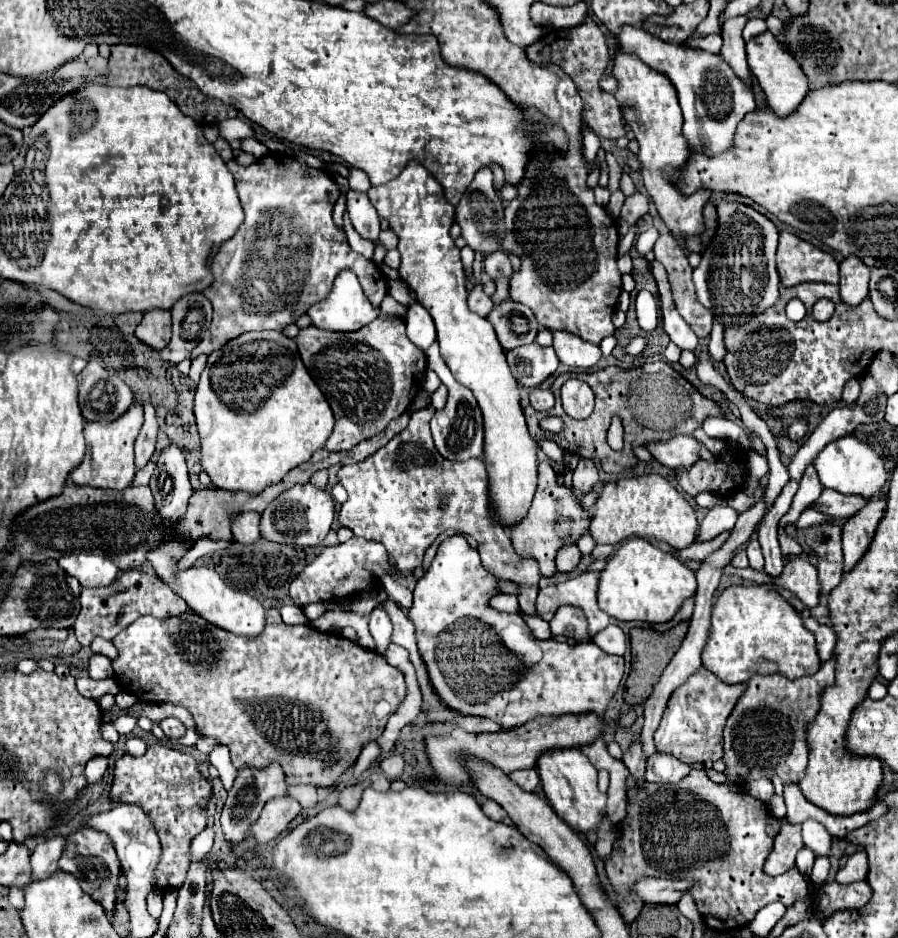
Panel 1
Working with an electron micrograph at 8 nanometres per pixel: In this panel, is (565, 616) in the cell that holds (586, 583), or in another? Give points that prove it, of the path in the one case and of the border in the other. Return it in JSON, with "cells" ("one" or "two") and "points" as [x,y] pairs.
{"cells":"two","points":[[550,623],[560,607],[564,605],[579,607],[586,616],[590,639]]}

